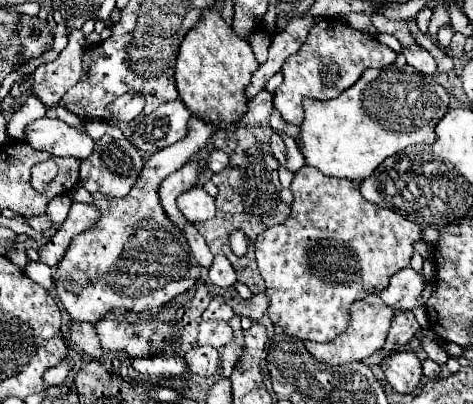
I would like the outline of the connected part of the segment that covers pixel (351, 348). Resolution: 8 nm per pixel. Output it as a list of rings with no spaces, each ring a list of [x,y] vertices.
[[[369,295],[361,301],[355,301],[351,307],[349,307],[349,313],[351,313],[351,321],[347,325],[347,329],[337,335],[333,341],[327,341],[327,343],[315,343],[315,341],[305,341],[305,347],[307,351],[321,363],[325,363],[327,367],[337,367],[337,365],[343,365],[343,363],[351,363],[351,361],[363,361],[367,359],[369,355],[373,355],[375,351],[379,351],[385,343],[385,337],[387,337],[387,331],[391,327],[391,317],[393,317],[393,311],[389,311],[389,307],[385,307],[385,303],[381,303],[379,295]]]

